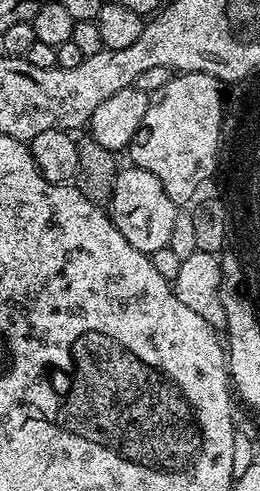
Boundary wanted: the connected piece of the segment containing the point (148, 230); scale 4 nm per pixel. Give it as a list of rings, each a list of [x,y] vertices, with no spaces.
[[[132,164],[126,167],[126,170],[125,167],[118,169],[113,195],[107,203],[107,213],[113,219],[115,228],[123,232],[131,248],[139,248],[139,252],[151,256],[169,244],[179,206],[171,200],[171,196],[167,196],[163,184],[159,184],[159,176]]]

